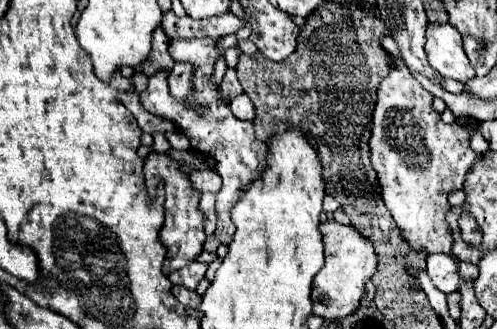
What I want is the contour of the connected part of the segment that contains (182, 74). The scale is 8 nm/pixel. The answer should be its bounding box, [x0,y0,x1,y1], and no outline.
[169,62,193,98]

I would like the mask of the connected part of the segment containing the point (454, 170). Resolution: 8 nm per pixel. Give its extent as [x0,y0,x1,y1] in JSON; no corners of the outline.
[371,58,477,254]

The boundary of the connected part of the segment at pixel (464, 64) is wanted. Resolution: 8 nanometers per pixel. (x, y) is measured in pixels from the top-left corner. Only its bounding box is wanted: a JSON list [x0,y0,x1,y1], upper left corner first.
[425,24,475,80]

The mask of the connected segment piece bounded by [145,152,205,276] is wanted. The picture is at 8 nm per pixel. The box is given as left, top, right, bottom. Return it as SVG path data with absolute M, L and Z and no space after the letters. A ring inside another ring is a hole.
M151 152L145 160L145 186L147 186L147 192L151 198L157 196L157 184L159 182L163 182L163 188L165 188L165 224L159 232L159 240L167 248L163 274L169 276L171 272L193 262L203 252L205 230L203 230L203 214L197 210L201 196L195 190L191 190L189 176L183 174L179 170L179 164L173 162L167 154Z

